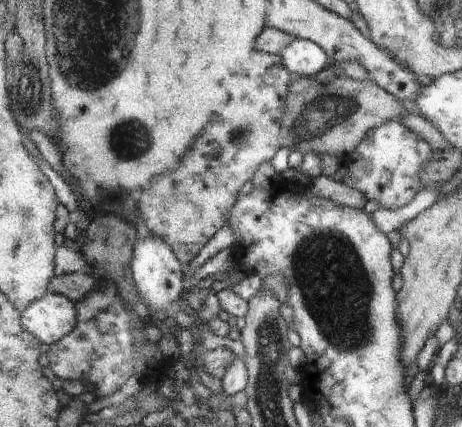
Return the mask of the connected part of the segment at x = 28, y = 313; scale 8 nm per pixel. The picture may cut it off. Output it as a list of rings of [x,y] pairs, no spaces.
[[[48,293],[19,312],[23,329],[47,345],[58,342],[78,324],[78,312],[71,299]]]

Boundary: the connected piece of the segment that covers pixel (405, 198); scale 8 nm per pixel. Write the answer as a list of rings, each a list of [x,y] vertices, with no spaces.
[[[398,121],[386,122],[369,130],[362,142],[352,151],[352,162],[346,168],[342,182],[361,192],[367,200],[374,200],[378,209],[398,210],[414,199],[422,190],[418,172],[432,158],[435,149]]]

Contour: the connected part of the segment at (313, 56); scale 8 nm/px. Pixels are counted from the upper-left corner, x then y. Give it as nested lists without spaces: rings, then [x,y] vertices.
[[[292,40],[279,54],[280,62],[289,72],[300,74],[303,77],[313,77],[321,70],[331,65],[327,54],[311,40]]]

